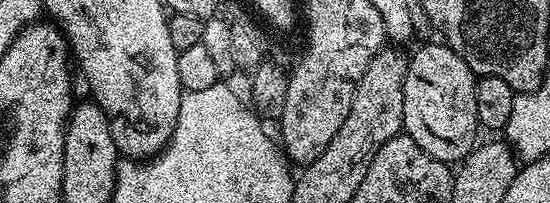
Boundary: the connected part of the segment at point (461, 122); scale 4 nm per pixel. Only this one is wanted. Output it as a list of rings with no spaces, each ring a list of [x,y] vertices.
[[[435,40],[431,46],[422,46],[409,55],[404,76],[402,129],[428,156],[447,164],[461,163],[479,141],[476,75],[453,48],[441,41]]]

